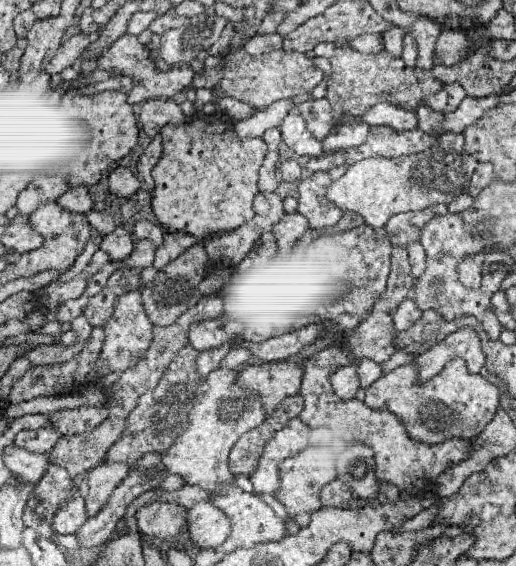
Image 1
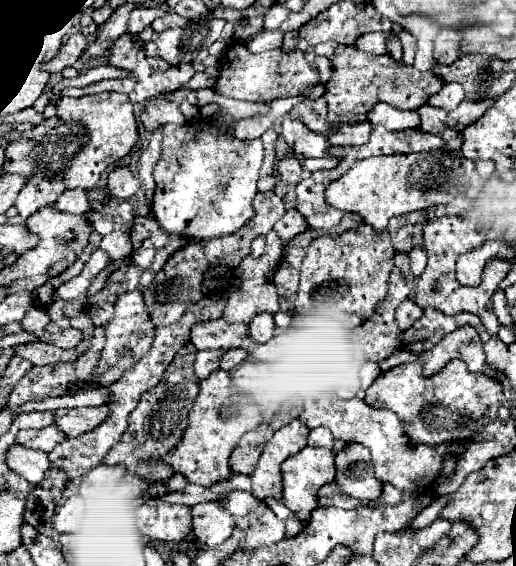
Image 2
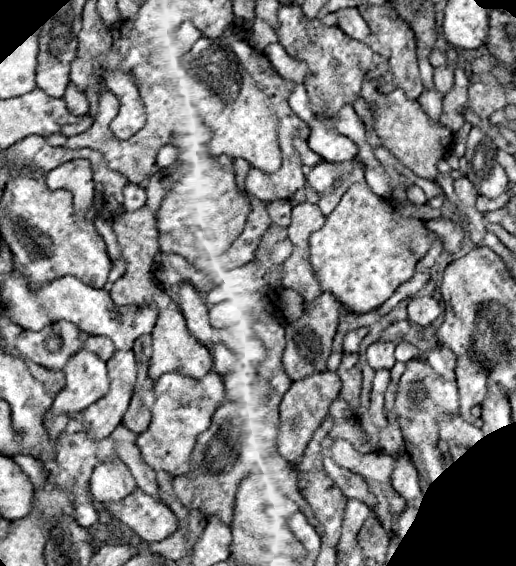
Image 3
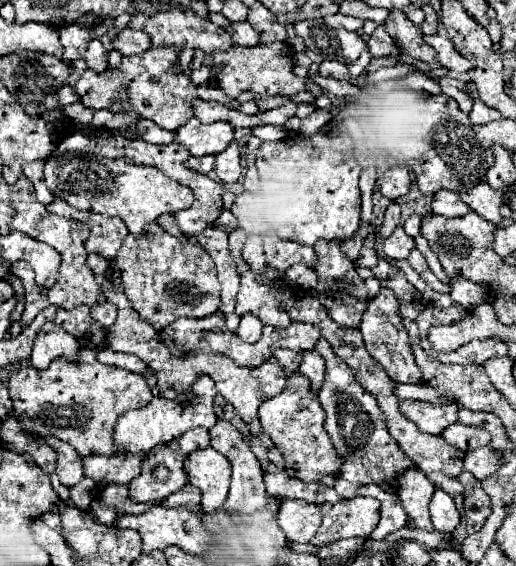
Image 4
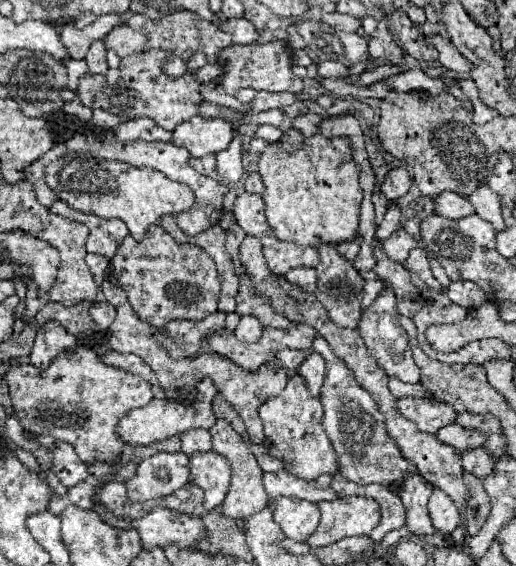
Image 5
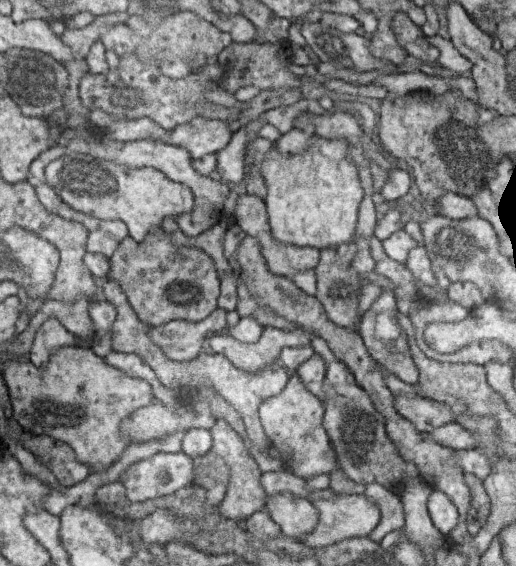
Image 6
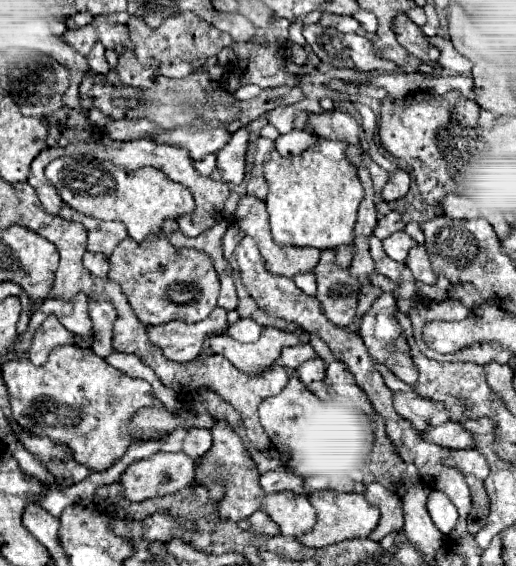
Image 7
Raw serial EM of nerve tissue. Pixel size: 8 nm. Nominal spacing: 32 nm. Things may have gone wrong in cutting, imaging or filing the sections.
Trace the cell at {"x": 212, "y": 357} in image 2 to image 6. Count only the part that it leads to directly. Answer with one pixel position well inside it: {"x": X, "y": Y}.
{"x": 312, "y": 373}

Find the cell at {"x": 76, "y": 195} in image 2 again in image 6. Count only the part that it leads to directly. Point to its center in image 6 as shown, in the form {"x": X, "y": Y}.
{"x": 453, "y": 206}

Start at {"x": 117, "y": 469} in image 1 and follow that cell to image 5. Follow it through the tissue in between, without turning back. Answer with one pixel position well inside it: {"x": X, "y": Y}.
{"x": 415, "y": 492}

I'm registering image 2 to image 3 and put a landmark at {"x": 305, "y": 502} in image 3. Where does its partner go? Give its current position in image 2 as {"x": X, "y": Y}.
{"x": 58, "y": 399}

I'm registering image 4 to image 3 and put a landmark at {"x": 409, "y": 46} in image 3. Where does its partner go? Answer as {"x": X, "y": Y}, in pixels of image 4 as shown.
{"x": 189, "y": 15}

